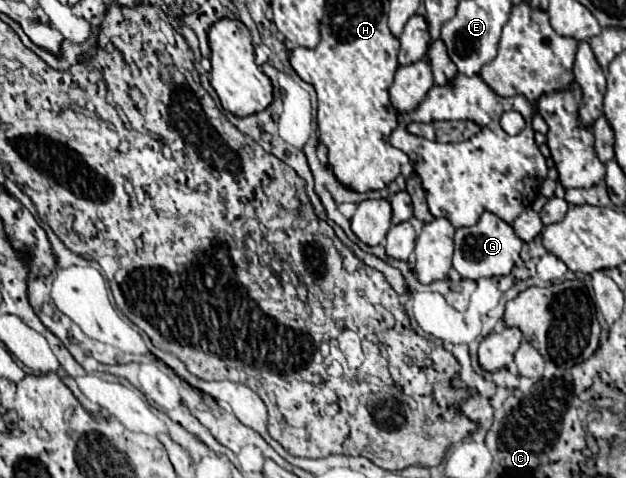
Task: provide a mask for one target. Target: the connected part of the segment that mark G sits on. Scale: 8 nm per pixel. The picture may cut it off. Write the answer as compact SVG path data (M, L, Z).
M486 211L480 221L472 227L460 227L454 235L454 269L466 279L480 279L480 277L500 277L508 275L514 267L514 261L520 255L522 239L514 233L512 225L496 217L494 213Z

